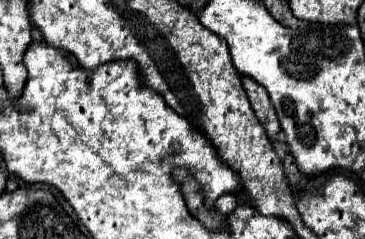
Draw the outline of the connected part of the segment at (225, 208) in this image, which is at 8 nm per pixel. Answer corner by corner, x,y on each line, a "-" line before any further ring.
223,195
221,199
217,199
215,209
217,209
223,217
227,217
227,215
231,213
231,209
235,209
235,205
237,205
237,199
233,199
233,195

